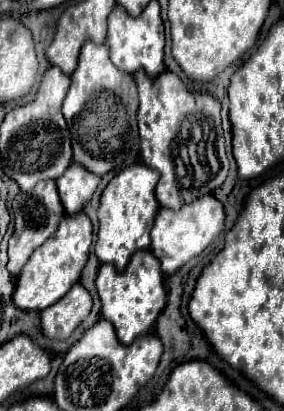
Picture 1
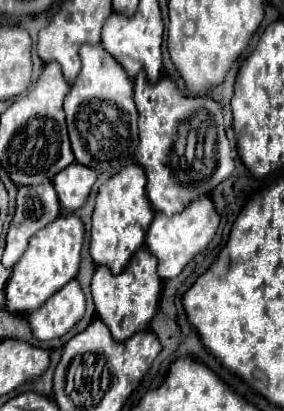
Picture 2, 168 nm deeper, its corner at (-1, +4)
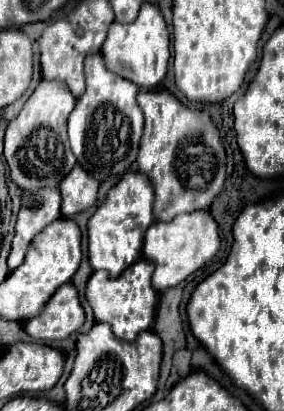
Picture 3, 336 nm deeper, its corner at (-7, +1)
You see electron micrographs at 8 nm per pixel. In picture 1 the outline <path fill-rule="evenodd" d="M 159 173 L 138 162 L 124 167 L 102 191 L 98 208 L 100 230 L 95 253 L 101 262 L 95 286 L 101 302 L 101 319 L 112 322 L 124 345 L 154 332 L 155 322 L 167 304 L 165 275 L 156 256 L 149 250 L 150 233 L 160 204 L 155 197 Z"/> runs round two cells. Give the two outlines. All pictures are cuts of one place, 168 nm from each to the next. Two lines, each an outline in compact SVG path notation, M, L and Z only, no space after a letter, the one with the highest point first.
M138 162L124 167L102 191L98 208L100 230L95 243L95 253L101 263L112 264L121 272L128 266L130 257L138 250L150 248L150 233L160 204L155 197L159 173Z
M149 249L136 251L121 272L112 264L101 263L95 286L101 302L101 319L112 322L122 344L132 344L139 336L154 332L156 319L167 304L167 287L161 264Z

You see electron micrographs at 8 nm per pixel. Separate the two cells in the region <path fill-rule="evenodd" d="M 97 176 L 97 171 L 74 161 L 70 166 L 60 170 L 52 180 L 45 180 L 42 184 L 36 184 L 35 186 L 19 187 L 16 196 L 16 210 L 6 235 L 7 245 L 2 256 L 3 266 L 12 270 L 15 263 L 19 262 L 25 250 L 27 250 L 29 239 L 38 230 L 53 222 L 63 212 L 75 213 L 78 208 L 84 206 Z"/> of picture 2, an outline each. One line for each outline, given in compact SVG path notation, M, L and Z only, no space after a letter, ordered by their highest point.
M74 161L52 179L63 212L75 213L86 203L98 173Z
M45 180L42 184L36 184L35 186L19 187L16 200L16 210L6 235L7 245L2 256L3 266L10 270L15 266L16 262L19 262L25 250L27 250L29 239L32 238L38 230L41 230L41 228L53 222L53 220L57 219L57 217L63 213L52 180Z

